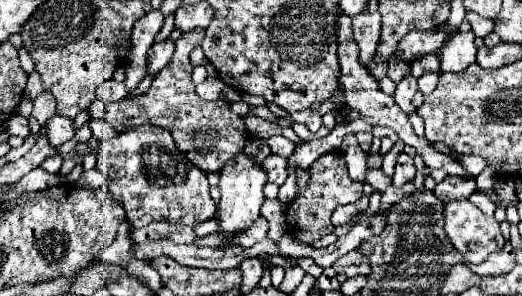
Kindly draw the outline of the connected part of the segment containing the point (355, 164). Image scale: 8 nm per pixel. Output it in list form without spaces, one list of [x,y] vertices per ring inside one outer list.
[[[348,134],[348,136],[344,138],[342,154],[344,154],[344,158],[346,158],[350,178],[352,178],[354,182],[362,182],[362,184],[364,184],[364,182],[366,182],[366,172],[368,172],[368,166],[366,166],[366,154],[364,154],[362,148],[358,146],[354,134]]]

